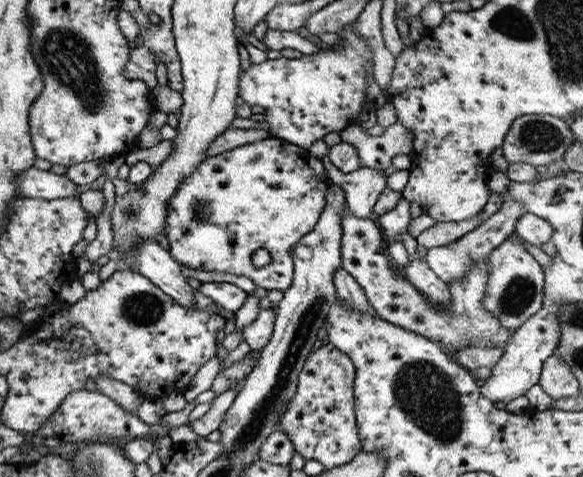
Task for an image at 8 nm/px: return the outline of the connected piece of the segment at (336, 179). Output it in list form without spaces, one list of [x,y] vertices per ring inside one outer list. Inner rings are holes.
[[[326,155],[317,159],[330,183],[340,185],[344,191],[346,209],[359,219],[372,216],[372,207],[385,187],[386,174],[379,169],[360,166],[349,173],[339,171]]]

